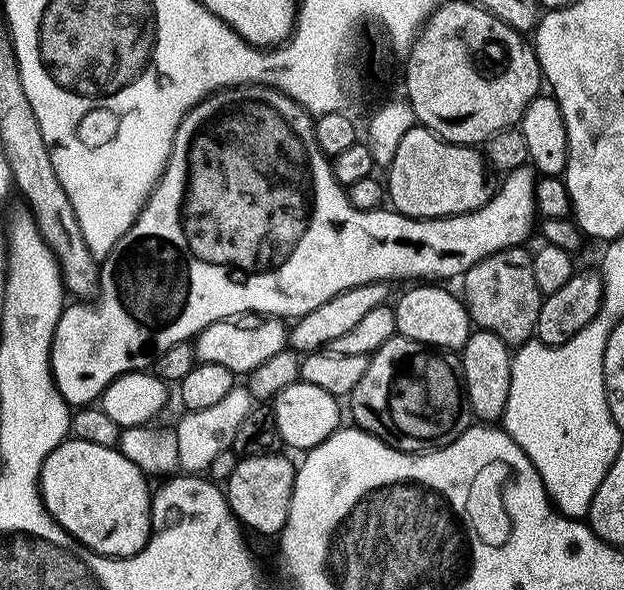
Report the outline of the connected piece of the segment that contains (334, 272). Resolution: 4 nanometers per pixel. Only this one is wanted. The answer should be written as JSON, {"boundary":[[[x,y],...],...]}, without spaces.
{"boundary":[[[251,84],[249,86],[228,86],[225,90],[215,90],[213,94],[207,94],[202,101],[196,103],[196,105],[194,105],[193,108],[186,113],[184,120],[180,124],[180,128],[174,137],[170,158],[166,162],[164,172],[158,178],[158,183],[154,185],[154,190],[146,202],[146,207],[138,213],[138,218],[132,224],[132,228],[128,228],[128,232],[124,232],[124,236],[120,236],[120,240],[116,245],[114,245],[113,252],[110,253],[110,255],[108,255],[105,259],[104,269],[100,274],[100,297],[91,302],[82,300],[77,304],[74,304],[78,306],[67,305],[65,309],[63,309],[60,320],[56,324],[54,343],[50,349],[50,369],[54,372],[54,382],[58,385],[59,392],[62,393],[64,400],[69,402],[71,407],[81,408],[83,406],[91,405],[91,403],[95,400],[101,399],[102,394],[108,388],[110,382],[116,380],[122,374],[126,374],[130,371],[145,371],[147,368],[153,367],[159,354],[168,352],[168,348],[172,348],[181,342],[190,342],[191,339],[197,336],[197,334],[199,334],[208,324],[212,324],[221,318],[234,318],[237,314],[260,314],[263,316],[281,318],[283,320],[293,320],[296,318],[302,318],[308,312],[312,312],[312,308],[320,308],[320,304],[324,304],[328,300],[332,300],[332,296],[336,296],[348,288],[356,288],[357,286],[363,286],[369,282],[389,283],[391,281],[390,278],[414,278],[410,280],[446,280],[442,278],[455,277],[454,279],[457,279],[459,276],[465,274],[468,268],[472,268],[480,260],[484,260],[488,256],[492,256],[501,250],[511,250],[514,246],[522,246],[523,243],[525,243],[525,238],[530,234],[530,229],[532,229],[533,226],[535,229],[536,211],[534,208],[534,183],[536,181],[536,174],[535,171],[526,164],[509,171],[509,173],[505,175],[506,183],[503,184],[502,191],[500,191],[499,194],[498,191],[491,193],[490,199],[487,200],[483,206],[476,208],[467,214],[453,214],[450,218],[409,218],[408,216],[397,213],[390,208],[383,208],[380,210],[357,210],[356,208],[352,208],[352,204],[346,195],[347,187],[338,183],[336,176],[334,175],[334,168],[331,159],[326,157],[326,153],[322,151],[320,144],[316,144],[314,123],[315,119],[296,99],[289,98],[283,90],[277,90],[274,86],[263,86],[261,84]]]}

